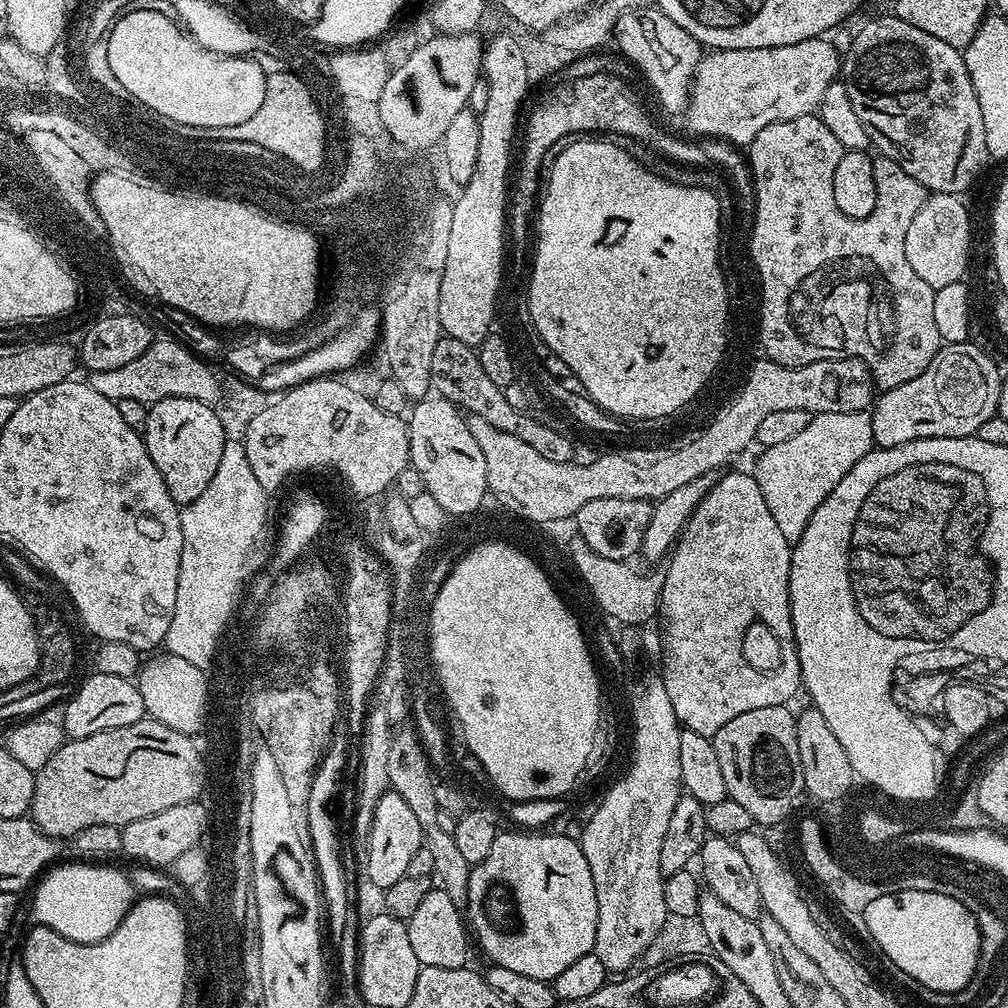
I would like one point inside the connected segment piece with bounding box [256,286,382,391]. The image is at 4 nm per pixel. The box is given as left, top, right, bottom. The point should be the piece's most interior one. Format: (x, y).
(347, 350)

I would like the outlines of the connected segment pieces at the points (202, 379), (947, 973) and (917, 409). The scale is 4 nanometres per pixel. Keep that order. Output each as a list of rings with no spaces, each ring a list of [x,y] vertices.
[[[176,338],[168,340],[153,339],[146,354],[134,358],[126,366],[118,366],[118,370],[98,370],[87,377],[90,386],[102,394],[102,398],[121,400],[122,398],[135,398],[137,402],[151,406],[162,398],[194,398],[203,404],[213,405],[215,402],[215,389],[208,375],[207,369],[192,360],[194,352],[187,347],[182,352],[183,343]]]
[[[912,891],[905,894],[901,900],[895,900],[895,895],[875,898],[870,906],[866,906],[863,918],[874,942],[882,946],[886,958],[890,958],[893,968],[902,970],[910,978],[914,978],[922,986],[939,992],[957,992],[970,982],[976,973],[976,964],[980,960],[980,932],[976,919],[970,910],[955,901],[946,893],[927,892],[921,898],[920,892]]]
[[[973,342],[944,344],[936,357],[910,382],[881,391],[872,413],[873,445],[902,446],[922,438],[975,436],[986,418],[997,415],[1000,368]]]

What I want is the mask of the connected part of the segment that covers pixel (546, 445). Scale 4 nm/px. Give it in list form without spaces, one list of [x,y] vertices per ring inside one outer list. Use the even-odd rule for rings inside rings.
[[[441,335],[434,354],[431,355],[430,376],[431,391],[437,397],[448,400],[471,416],[490,422],[498,430],[506,434],[514,434],[514,438],[522,438],[526,446],[534,446],[542,458],[550,458],[550,462],[569,462],[574,456],[574,447],[556,428],[535,420],[527,411],[516,410],[506,402],[503,388],[494,383],[482,370],[480,353],[473,345],[458,342],[458,338]]]

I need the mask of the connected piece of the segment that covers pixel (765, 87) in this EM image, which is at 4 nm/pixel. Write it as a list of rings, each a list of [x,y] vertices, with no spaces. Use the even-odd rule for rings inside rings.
[[[828,38],[803,40],[790,46],[773,48],[721,48],[709,51],[692,75],[686,109],[688,128],[697,132],[700,138],[719,138],[733,146],[747,146],[752,143],[758,130],[774,122],[813,115],[820,107],[822,94],[826,94],[826,86],[833,84],[841,72],[841,49],[836,49]]]

